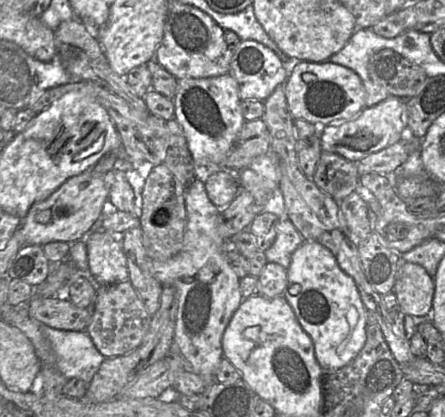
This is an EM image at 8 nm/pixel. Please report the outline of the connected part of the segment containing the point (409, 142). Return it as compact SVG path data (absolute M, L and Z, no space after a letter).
M404 129L401 140L356 162L359 179L369 173L395 174L393 172L406 161L410 154L419 149L420 140L415 138L408 129Z

